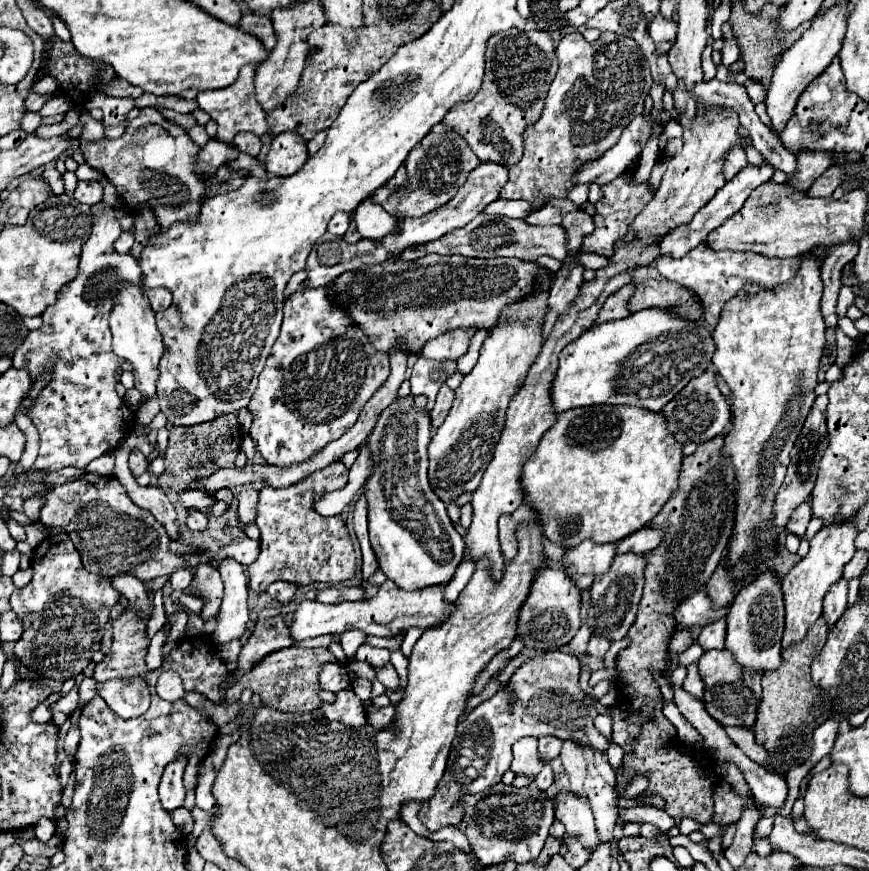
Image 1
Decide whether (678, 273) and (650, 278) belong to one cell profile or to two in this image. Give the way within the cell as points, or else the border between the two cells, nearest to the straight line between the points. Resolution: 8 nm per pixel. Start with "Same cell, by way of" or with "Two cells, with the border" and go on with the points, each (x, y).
Two cells, with the border (654, 263), (658, 273), (664, 279), (677, 283), (693, 293), (703, 311), (702, 321)

